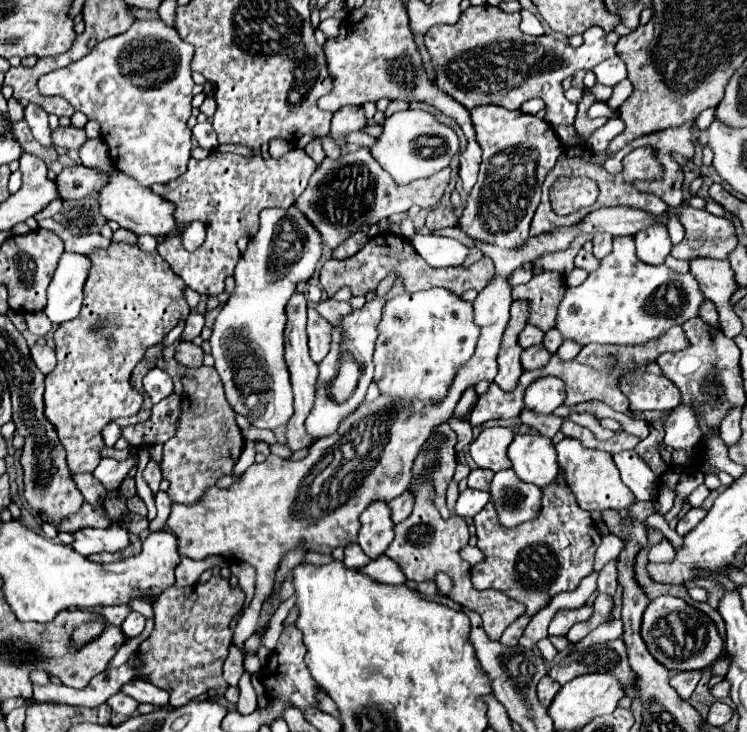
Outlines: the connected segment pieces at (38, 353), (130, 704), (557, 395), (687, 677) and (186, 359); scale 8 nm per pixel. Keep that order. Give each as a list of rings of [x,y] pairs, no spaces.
[[[34,344],[30,348],[30,354],[32,354],[32,360],[36,362],[36,366],[38,366],[38,370],[42,374],[50,374],[54,370],[56,356],[54,356],[54,350],[50,346],[38,346],[38,344]]]
[[[114,694],[114,696],[108,698],[108,706],[110,706],[112,712],[116,712],[116,714],[132,716],[132,714],[136,714],[136,706],[138,706],[138,702],[132,700],[132,698],[126,696],[126,694]]]
[[[538,378],[532,382],[524,392],[524,404],[526,408],[532,408],[540,414],[552,414],[558,406],[562,406],[566,400],[566,390],[560,378]]]
[[[680,672],[680,674],[672,676],[670,684],[672,684],[672,688],[674,688],[684,700],[688,700],[690,694],[694,692],[698,680],[700,680],[700,674],[698,674],[698,672]]]
[[[180,342],[176,348],[176,360],[186,368],[202,366],[202,358],[204,358],[202,348],[192,342]]]

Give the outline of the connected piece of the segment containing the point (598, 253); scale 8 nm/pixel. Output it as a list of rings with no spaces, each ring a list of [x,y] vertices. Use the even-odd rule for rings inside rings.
[[[600,234],[600,236],[596,236],[592,242],[594,242],[594,250],[592,250],[592,254],[596,256],[596,258],[604,258],[604,256],[608,256],[610,252],[612,252],[612,236],[604,236],[604,234]]]

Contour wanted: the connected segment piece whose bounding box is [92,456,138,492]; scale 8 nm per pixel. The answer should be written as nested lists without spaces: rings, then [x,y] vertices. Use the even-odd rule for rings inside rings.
[[[130,456],[130,460],[124,460],[124,462],[118,462],[118,460],[114,460],[114,458],[102,458],[100,464],[98,464],[98,468],[96,468],[96,472],[92,472],[92,474],[94,474],[102,484],[108,486],[108,492],[112,492],[112,490],[118,490],[122,476],[124,476],[130,468],[134,468],[136,462],[138,462],[138,456],[136,456],[136,458]]]

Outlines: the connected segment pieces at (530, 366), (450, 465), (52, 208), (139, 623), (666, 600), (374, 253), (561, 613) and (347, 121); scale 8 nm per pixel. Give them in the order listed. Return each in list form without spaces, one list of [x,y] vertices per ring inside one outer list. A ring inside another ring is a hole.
[[[538,344],[538,346],[532,346],[532,348],[526,348],[524,352],[522,352],[522,368],[524,370],[536,370],[536,368],[542,368],[544,364],[548,364],[548,360],[550,360],[552,356],[548,354],[548,350],[542,346],[542,344]]]
[[[440,424],[440,432],[448,438],[448,442],[444,442],[444,446],[440,448],[438,452],[438,468],[434,470],[434,490],[436,490],[436,498],[434,498],[434,504],[438,508],[438,512],[442,514],[444,520],[448,520],[452,514],[450,510],[446,508],[446,488],[448,484],[452,482],[452,476],[454,476],[454,470],[458,466],[456,462],[456,454],[454,454],[454,444],[456,444],[456,434],[454,430],[448,426],[448,424]]]
[[[60,198],[60,200],[52,200],[52,202],[50,202],[50,204],[48,204],[48,206],[44,208],[44,210],[40,210],[40,212],[38,212],[38,214],[36,214],[34,218],[36,218],[36,220],[44,220],[44,218],[52,218],[52,216],[54,216],[56,212],[60,212],[60,208],[62,208],[62,202],[64,202],[62,198]]]
[[[130,612],[128,618],[126,618],[124,624],[122,624],[122,632],[124,632],[128,638],[136,638],[136,636],[142,634],[144,624],[146,624],[146,618],[144,618],[142,614],[138,614],[138,612]]]
[[[660,596],[648,604],[648,608],[644,610],[644,620],[642,620],[642,638],[650,654],[668,670],[702,670],[710,666],[712,660],[716,660],[724,650],[724,638],[718,634],[718,628],[712,622],[712,618],[676,596]]]
[[[382,232],[374,238],[368,240],[368,244],[364,244],[364,248],[360,252],[356,252],[356,256],[350,256],[346,260],[336,260],[330,258],[328,262],[324,262],[322,270],[320,270],[320,284],[324,286],[326,294],[332,298],[340,288],[348,288],[352,292],[352,296],[366,296],[366,292],[376,290],[376,286],[388,276],[388,274],[396,274],[398,280],[404,284],[406,292],[418,292],[418,290],[428,290],[434,286],[444,286],[456,294],[464,294],[466,290],[474,288],[474,290],[482,290],[488,280],[494,276],[494,264],[488,256],[484,256],[482,260],[478,260],[472,266],[460,266],[460,268],[432,268],[430,264],[426,264],[426,260],[412,248],[412,242],[392,234],[392,232]]]
[[[582,606],[582,608],[574,608],[574,610],[558,610],[550,622],[548,634],[556,634],[556,636],[564,636],[568,634],[568,630],[582,620],[590,620],[592,616],[592,606]]]
[[[344,106],[344,108],[336,110],[336,114],[332,116],[328,136],[338,144],[338,148],[344,148],[346,146],[344,136],[348,136],[348,132],[364,130],[364,126],[366,126],[364,108],[360,108],[360,106]]]

